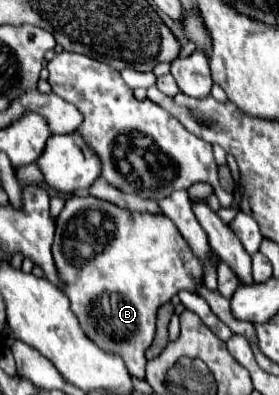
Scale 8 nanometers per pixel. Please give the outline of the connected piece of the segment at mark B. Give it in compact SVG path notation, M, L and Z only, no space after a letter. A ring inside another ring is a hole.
M90 195L68 197L62 213L56 219L56 239L52 253L58 273L66 283L64 293L68 295L72 311L80 319L86 335L90 335L90 339L94 339L98 347L120 355L128 371L134 377L144 379L144 353L152 345L156 333L156 311L182 289L196 293L200 287L198 283L204 281L204 267L180 235L178 227L164 215L150 215L140 211L132 213Z

